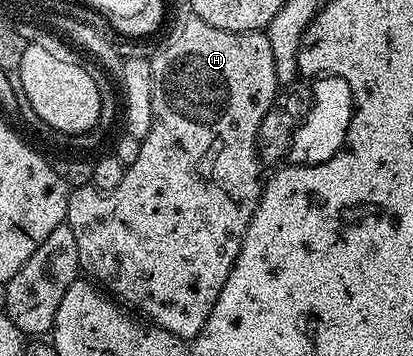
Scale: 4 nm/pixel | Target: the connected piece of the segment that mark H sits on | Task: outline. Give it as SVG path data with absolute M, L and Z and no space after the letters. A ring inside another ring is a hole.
M188 16L188 19L173 32L172 39L156 55L151 55L150 61L152 63L152 123L150 132L145 138L140 139L138 160L134 160L134 164L130 164L125 169L122 184L118 184L118 188L103 191L97 190L91 184L75 187L68 195L66 224L74 232L74 240L78 244L80 269L89 279L95 280L105 291L115 295L121 303L129 302L124 304L131 307L133 311L141 310L136 312L143 315L151 325L161 326L163 330L174 336L191 340L198 336L198 332L202 332L218 300L218 292L222 292L222 284L226 284L226 276L230 276L230 268L234 268L234 260L238 260L238 252L242 248L246 228L258 208L262 189L262 177L260 178L262 163L256 151L256 137L258 124L262 124L262 116L266 116L270 104L278 93L278 83L274 76L274 52L270 49L267 33L258 30L226 32L222 28L214 28L214 24L206 24L206 20Z

